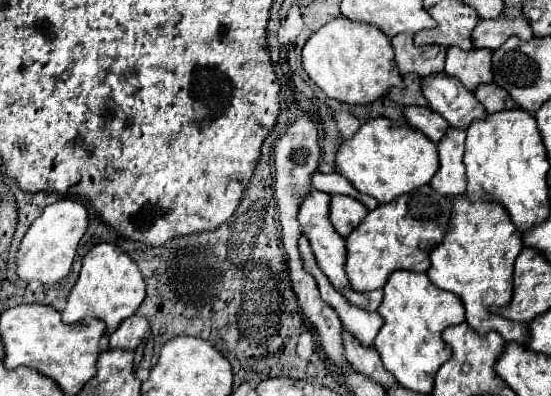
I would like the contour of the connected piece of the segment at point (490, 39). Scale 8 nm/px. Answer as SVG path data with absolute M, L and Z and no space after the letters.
M506 16L496 18L496 20L480 20L472 32L474 48L488 48L488 50L500 48L500 44L504 44L508 36L518 36L524 42L534 38L532 28L526 18L512 20Z

